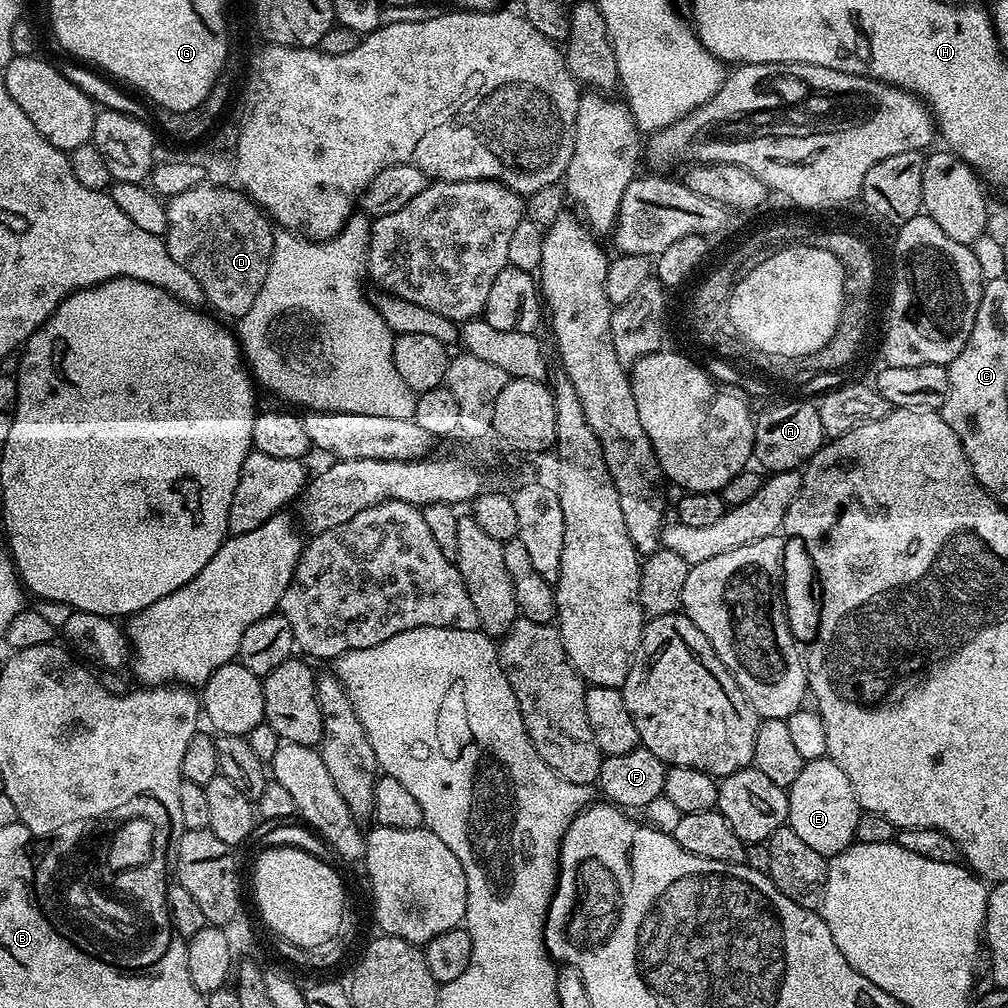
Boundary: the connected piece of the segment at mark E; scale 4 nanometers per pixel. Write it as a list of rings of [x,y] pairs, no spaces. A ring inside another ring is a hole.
[[[827,758],[807,761],[787,793],[787,827],[792,828],[794,834],[798,834],[802,842],[806,842],[806,846],[831,858],[846,851],[854,843],[862,809],[856,801],[854,786],[850,786],[850,778],[842,774],[835,762]]]

